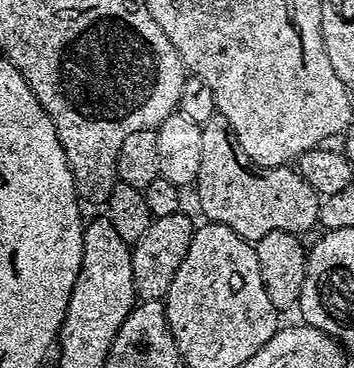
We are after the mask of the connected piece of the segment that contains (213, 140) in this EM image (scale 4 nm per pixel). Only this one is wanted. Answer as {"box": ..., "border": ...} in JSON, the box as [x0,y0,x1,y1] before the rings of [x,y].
{"box":[195,116,322,242],"border":[[[212,116],[201,125],[203,134],[203,158],[195,181],[197,200],[208,219],[222,224],[244,240],[256,242],[263,234],[272,232],[296,232],[306,234],[318,227],[322,197],[293,166],[265,168],[255,164],[237,145],[237,138],[225,117]]]}

